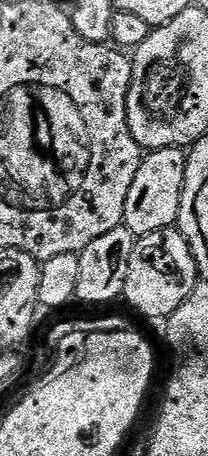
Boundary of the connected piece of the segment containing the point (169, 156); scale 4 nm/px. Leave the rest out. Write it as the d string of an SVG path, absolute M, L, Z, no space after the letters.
M167 147L157 151L149 150L141 158L138 177L130 187L130 197L126 199L123 226L136 232L137 236L149 235L167 227L176 227L183 205L184 178L186 177L188 155L185 148Z

